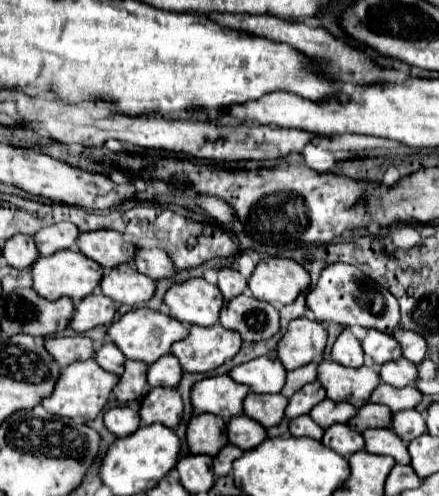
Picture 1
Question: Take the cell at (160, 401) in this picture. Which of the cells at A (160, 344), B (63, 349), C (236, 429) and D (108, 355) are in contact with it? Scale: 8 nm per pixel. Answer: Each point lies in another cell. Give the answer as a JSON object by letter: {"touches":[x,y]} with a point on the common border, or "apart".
{"A":"apart","B":"apart","C":"apart","D":"apart"}

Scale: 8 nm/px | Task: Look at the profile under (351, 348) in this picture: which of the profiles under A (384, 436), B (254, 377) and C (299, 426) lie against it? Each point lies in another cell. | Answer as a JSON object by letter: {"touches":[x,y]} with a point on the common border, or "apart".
{"A":"apart","B":"apart","C":"apart"}

